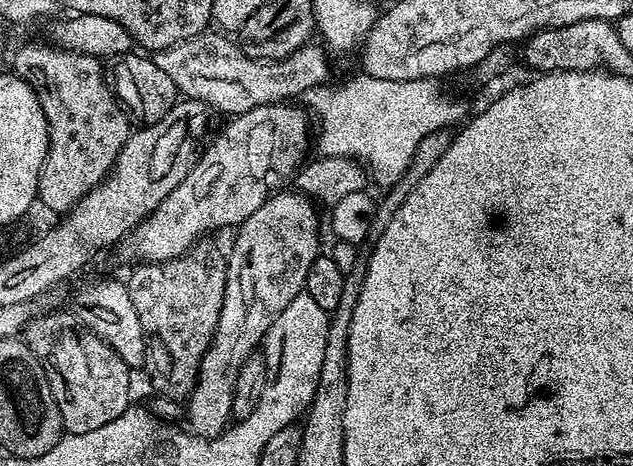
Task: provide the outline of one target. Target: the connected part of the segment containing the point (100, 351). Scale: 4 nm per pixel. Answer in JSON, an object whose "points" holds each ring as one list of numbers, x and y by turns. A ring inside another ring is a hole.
{"points":[[70,313,67,314,39,314,36,318,34,315,23,327,21,337,43,366,47,387,53,392,53,400,57,400,57,408,61,412,64,431,69,434,84,434,109,424,109,420,117,420,117,416,121,416,121,412,132,405,132,371,113,352,113,348,109,348,109,344,102,342,96,334,89,333]]}

